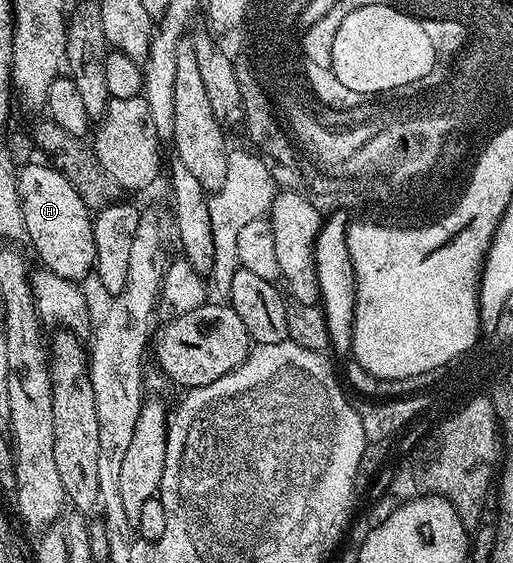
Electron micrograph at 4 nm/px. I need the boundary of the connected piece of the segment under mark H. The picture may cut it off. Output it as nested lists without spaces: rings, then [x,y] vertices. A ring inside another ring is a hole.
[[[29,162],[19,169],[16,185],[24,202],[24,221],[28,227],[28,240],[36,247],[45,269],[73,282],[93,271],[96,263],[93,217],[90,209],[78,198],[78,190],[66,182],[63,174],[47,163]]]

